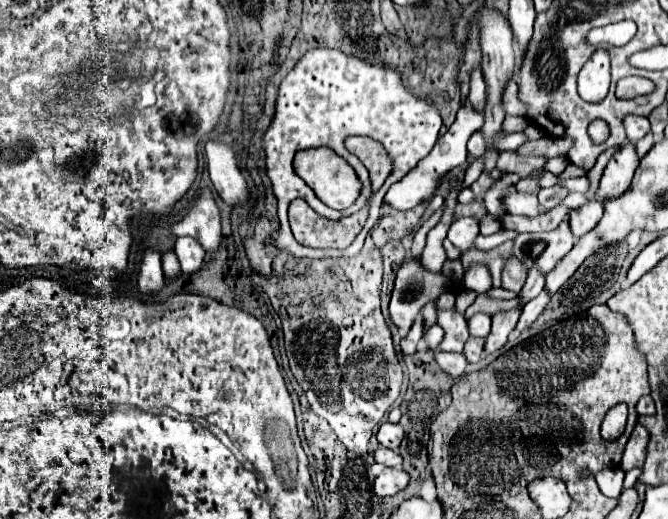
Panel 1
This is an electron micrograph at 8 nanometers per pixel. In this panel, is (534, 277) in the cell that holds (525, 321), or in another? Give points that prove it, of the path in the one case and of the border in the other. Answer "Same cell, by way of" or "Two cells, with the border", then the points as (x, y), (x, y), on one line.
Two cells, with the border (521, 310), (527, 302), (530, 302), (531, 300), (533, 300), (533, 298), (536, 298), (545, 289)

